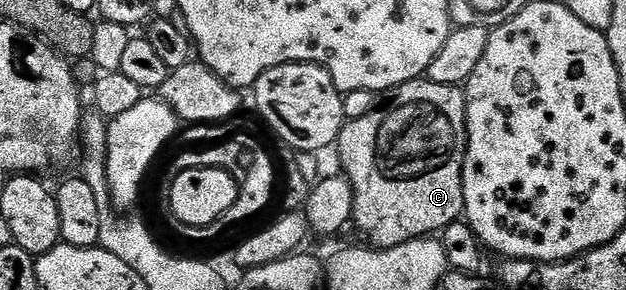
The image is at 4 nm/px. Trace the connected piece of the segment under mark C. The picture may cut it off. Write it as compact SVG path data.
M418 79L403 83L392 94L390 109L378 107L363 115L363 119L346 120L337 137L335 152L341 156L343 176L353 188L353 220L370 246L390 249L420 237L440 234L453 221L462 220L463 163L465 162L464 88Z

